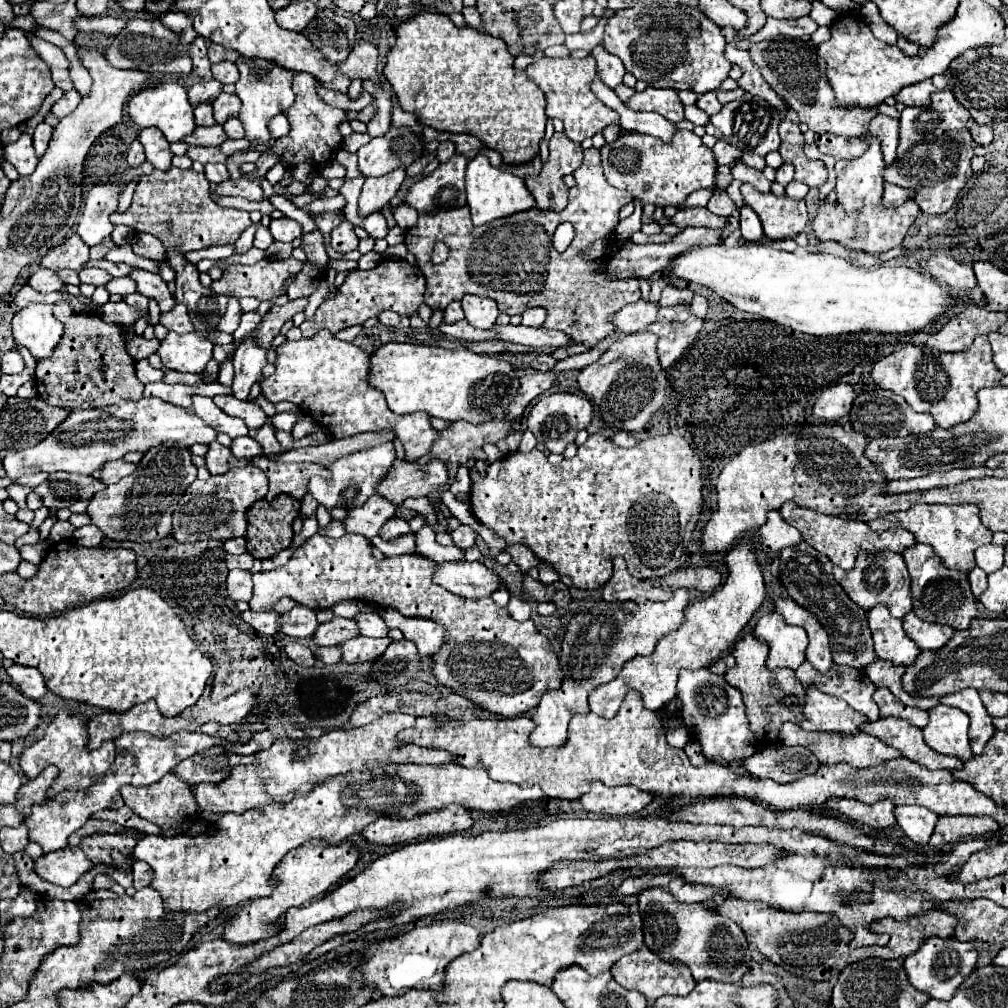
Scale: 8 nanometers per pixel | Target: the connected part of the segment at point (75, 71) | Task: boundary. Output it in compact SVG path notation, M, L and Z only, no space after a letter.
M38 28L36 34L38 34L40 38L44 38L44 40L50 40L52 44L56 44L56 46L60 46L60 48L64 50L64 54L66 54L66 58L68 58L68 62L70 62L70 78L72 78L72 82L74 82L74 88L76 88L80 94L90 92L90 74L88 74L88 70L84 68L84 64L80 62L78 54L76 54L76 50L74 50L74 44L68 44L68 42L66 42L60 34L56 34L56 32L50 32L50 30L44 32L44 28Z

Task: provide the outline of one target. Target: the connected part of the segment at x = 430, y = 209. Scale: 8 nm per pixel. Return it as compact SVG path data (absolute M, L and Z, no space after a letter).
M454 154L448 162L440 164L430 176L412 184L404 198L404 204L414 208L418 214L436 214L438 210L466 206L464 192L466 164L468 164L466 156Z

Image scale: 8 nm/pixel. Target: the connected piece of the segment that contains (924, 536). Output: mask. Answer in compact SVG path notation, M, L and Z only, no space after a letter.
M920 504L912 506L906 512L894 512L886 514L882 518L876 518L868 522L872 530L886 530L892 526L900 526L916 536L918 542L930 544L934 552L940 556L942 564L946 568L954 568L960 572L970 572L974 564L974 550L978 546L992 542L992 532L980 522L980 514L976 504L964 504L964 506L940 506L940 504Z

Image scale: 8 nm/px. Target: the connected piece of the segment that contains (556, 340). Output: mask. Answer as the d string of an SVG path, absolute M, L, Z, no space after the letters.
M494 324L496 338L504 342L516 342L530 348L560 348L568 346L570 338L560 330L550 330L544 326L532 328L522 324Z

